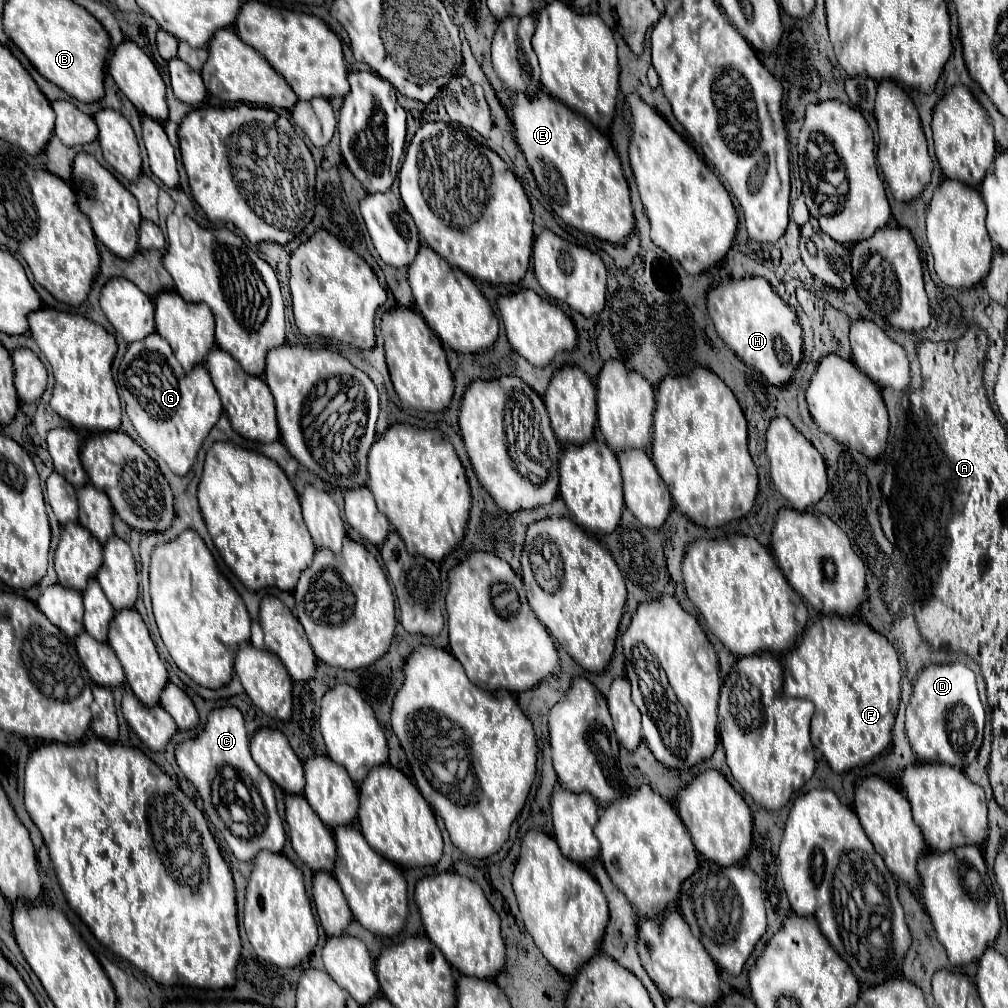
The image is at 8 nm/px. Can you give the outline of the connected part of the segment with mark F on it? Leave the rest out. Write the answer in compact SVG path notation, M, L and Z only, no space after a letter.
M839 615L819 617L807 629L785 663L785 693L789 697L809 699L815 705L811 721L811 741L823 753L835 773L867 765L873 757L885 753L891 745L893 723L899 707L899 679L903 671L893 645L863 619L845 619Z

